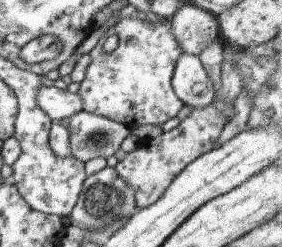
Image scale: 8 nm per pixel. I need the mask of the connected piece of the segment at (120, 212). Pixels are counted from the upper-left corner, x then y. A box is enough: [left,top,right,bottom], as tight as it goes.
[68,166,139,231]

